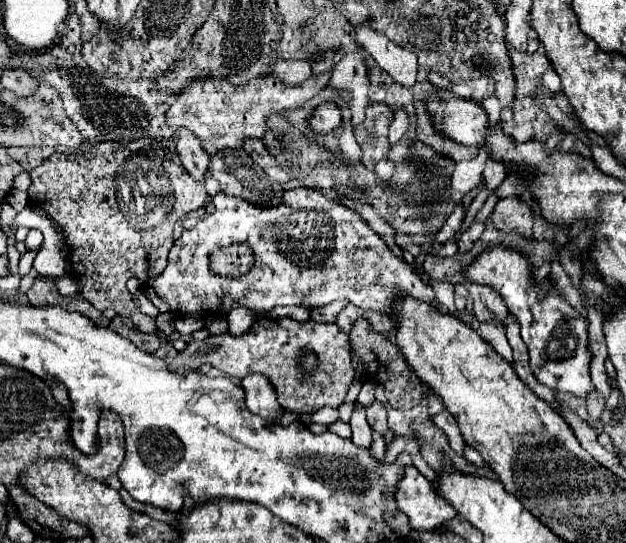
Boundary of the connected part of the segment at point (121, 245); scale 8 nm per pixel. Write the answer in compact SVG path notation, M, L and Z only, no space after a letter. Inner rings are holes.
M102 141L92 147L88 153L54 153L44 165L36 167L32 173L32 185L28 189L28 201L42 207L42 211L56 221L64 229L66 245L72 251L72 259L84 265L86 273L80 273L80 293L88 299L96 309L114 309L118 315L128 317L136 329L144 333L154 333L156 321L146 317L134 305L130 291L126 289L126 281L136 275L142 285L152 285L154 275L158 275L166 267L166 255L170 251L174 223L182 219L186 213L200 209L210 203L210 195L204 191L202 183L198 183L182 165L158 157L158 153L148 145L138 151L130 151L122 145L112 145L112 141ZM118 165L160 165L160 167L118 167Z

